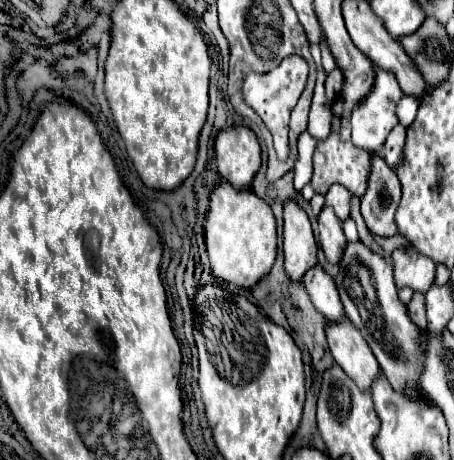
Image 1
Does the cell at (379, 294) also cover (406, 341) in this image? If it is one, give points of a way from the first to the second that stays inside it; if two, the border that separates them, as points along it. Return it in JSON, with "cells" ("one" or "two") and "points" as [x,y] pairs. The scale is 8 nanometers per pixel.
{"cells":"one","points":[[389,317]]}

